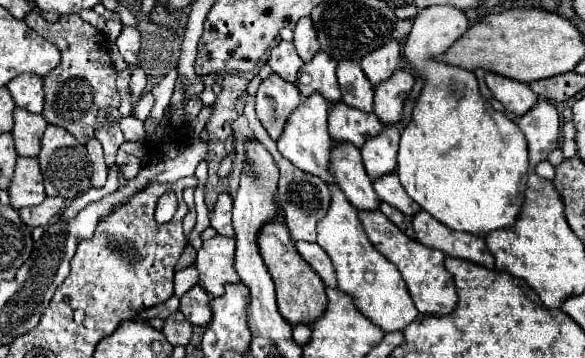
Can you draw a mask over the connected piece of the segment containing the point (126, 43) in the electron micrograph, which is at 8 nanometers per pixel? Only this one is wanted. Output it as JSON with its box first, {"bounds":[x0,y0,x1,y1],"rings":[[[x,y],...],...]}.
{"bounds":[115,26,139,64],"rings":[[[123,26],[123,30],[121,30],[121,34],[119,34],[115,44],[117,44],[121,56],[127,62],[137,64],[137,52],[139,52],[139,32],[137,32],[137,28]]]}

